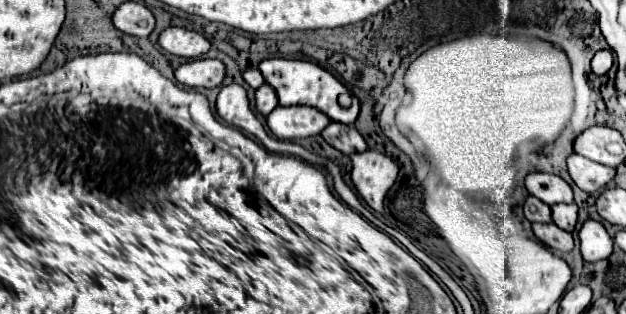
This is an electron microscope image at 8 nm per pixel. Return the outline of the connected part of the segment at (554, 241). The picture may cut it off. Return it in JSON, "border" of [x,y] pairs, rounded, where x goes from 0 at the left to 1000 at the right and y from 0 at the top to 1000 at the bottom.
{"border":[[[850,713],[850,732],[856,745],[856,758],[885,790],[885,796],[895,796],[895,803],[911,803],[917,790],[917,758],[911,739],[891,726],[888,713]]]}

